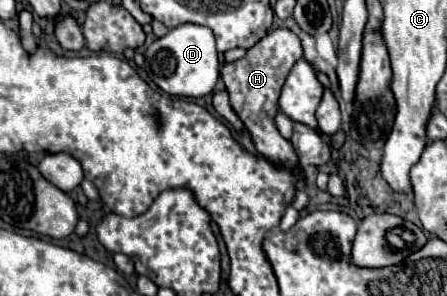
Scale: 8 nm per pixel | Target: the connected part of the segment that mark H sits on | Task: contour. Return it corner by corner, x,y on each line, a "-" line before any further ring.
281,27
281,29
269,31
263,39
259,39
259,43
255,43
243,59
225,63
221,69
225,87
231,97
231,107
245,123
257,151
263,157
285,165
287,169
301,169
301,163
299,163
299,157
297,157
291,141
281,137
281,133
277,131
273,117
279,111
277,99
279,99
281,87
285,83
285,77
289,75
293,63
301,57
303,57
303,49
301,49
299,37
295,33
291,33
287,27

